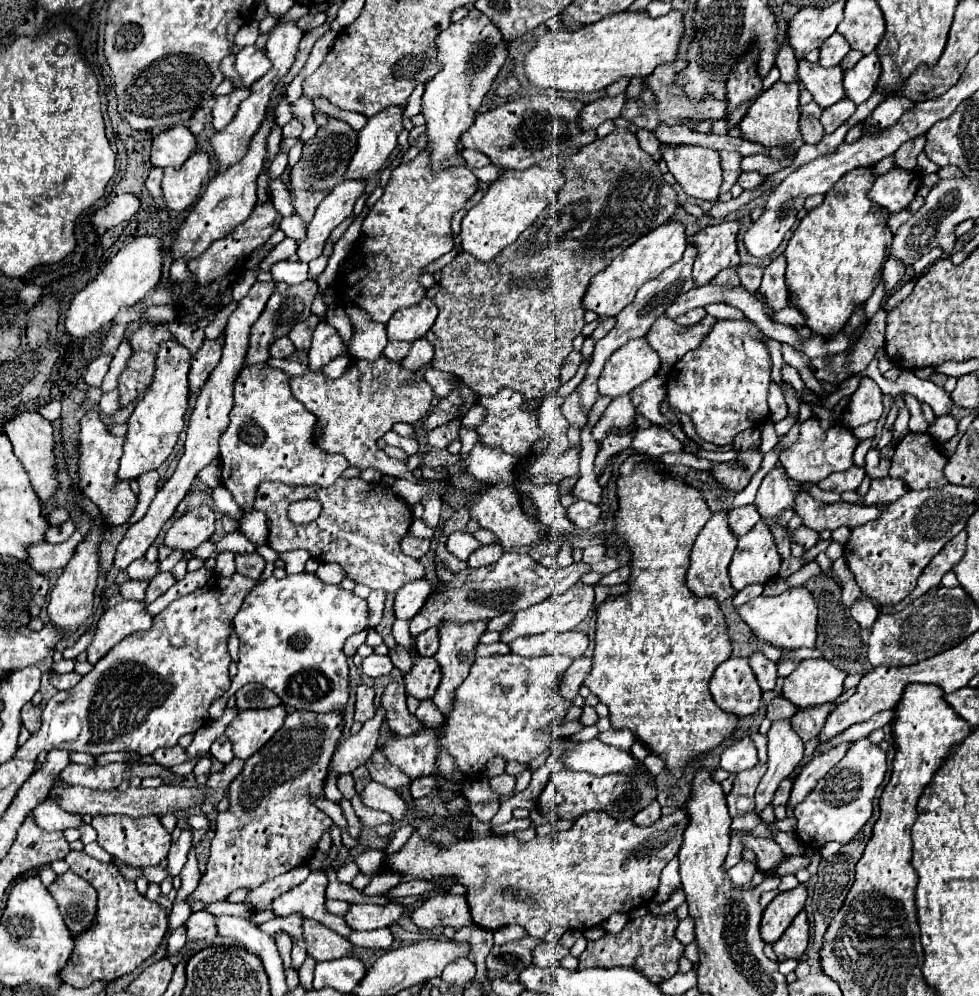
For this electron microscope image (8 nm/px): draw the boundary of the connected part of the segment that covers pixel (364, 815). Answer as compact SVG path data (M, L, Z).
M356 794L354 798L352 798L352 806L354 806L354 810L356 810L356 816L366 824L366 826L380 826L380 824L390 824L392 822L392 818L386 814L386 812L376 812L376 810L372 810L372 808L366 808L364 804L362 804L362 798Z

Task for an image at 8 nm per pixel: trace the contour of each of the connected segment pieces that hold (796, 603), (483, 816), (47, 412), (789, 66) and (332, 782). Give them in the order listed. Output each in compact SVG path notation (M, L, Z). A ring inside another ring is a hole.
M790 588L780 596L758 596L736 608L740 618L750 626L752 634L780 648L814 648L818 608L806 588Z
M490 800L490 802L480 802L480 804L470 804L472 814L480 820L480 822L490 822L494 818L494 814L498 812L500 802L498 800Z
M54 400L44 405L39 413L47 420L54 421L59 419L61 416L61 402Z
M784 40L784 46L782 46L780 54L778 54L776 66L780 70L780 80L782 82L800 82L798 76L796 76L796 58L794 58L792 48L786 44L786 40Z
M334 776L328 780L328 784L324 784L324 796L328 800L332 800L332 802L340 802L342 800L342 792L336 788L336 778Z

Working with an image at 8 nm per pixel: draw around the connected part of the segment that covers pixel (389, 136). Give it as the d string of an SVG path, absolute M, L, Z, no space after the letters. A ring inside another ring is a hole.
M386 108L384 112L376 114L368 120L368 124L358 132L358 148L348 164L348 172L344 172L346 180L366 180L368 176L376 174L380 168L384 168L388 156L392 150L398 148L398 134L402 130L402 108Z

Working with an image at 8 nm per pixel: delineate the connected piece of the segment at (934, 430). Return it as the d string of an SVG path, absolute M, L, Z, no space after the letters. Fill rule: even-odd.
M948 414L946 416L938 416L936 422L928 428L928 432L936 442L944 442L944 440L950 440L952 436L958 434L958 422Z

